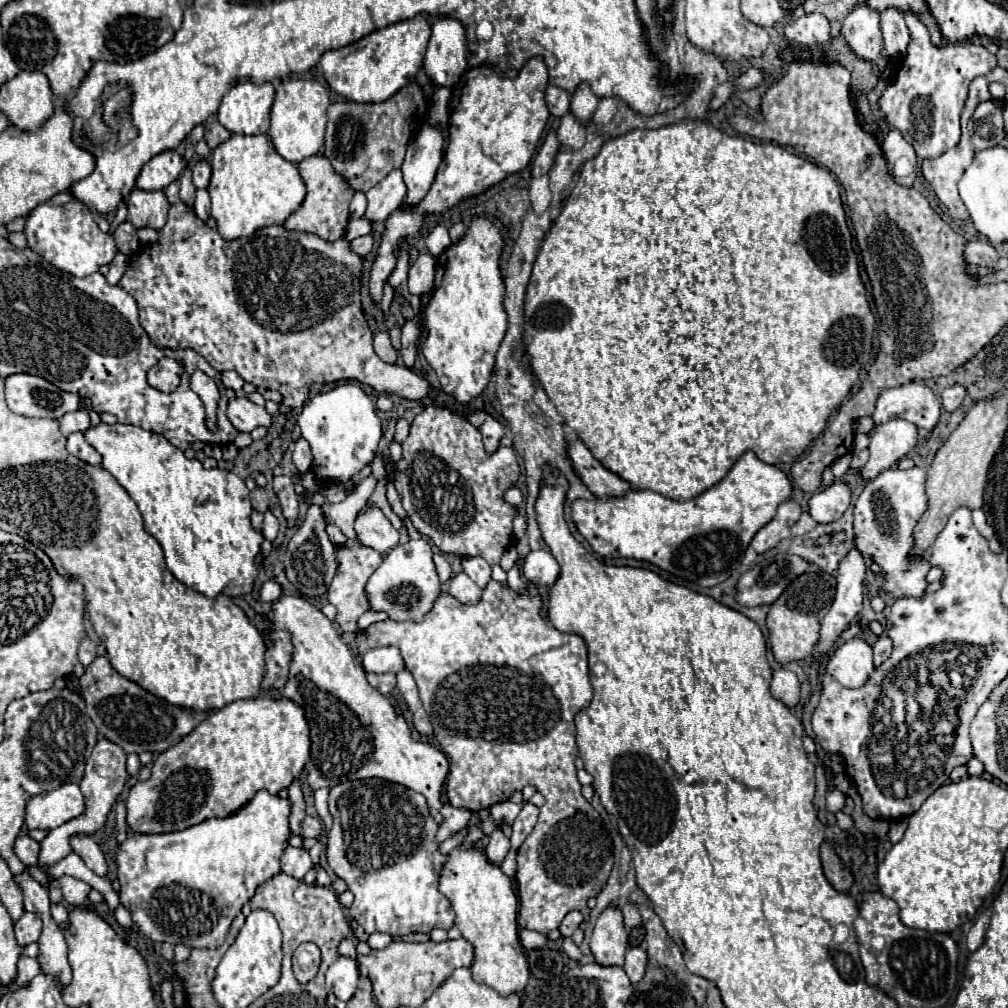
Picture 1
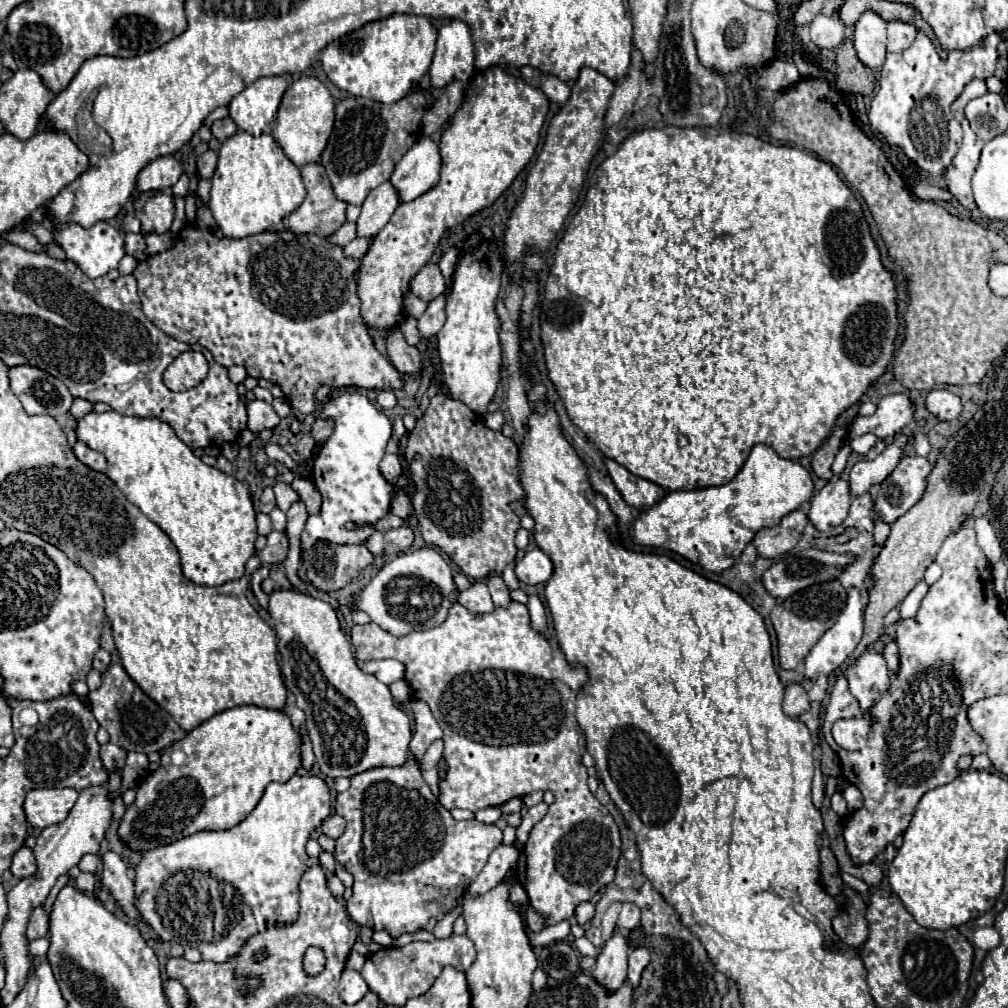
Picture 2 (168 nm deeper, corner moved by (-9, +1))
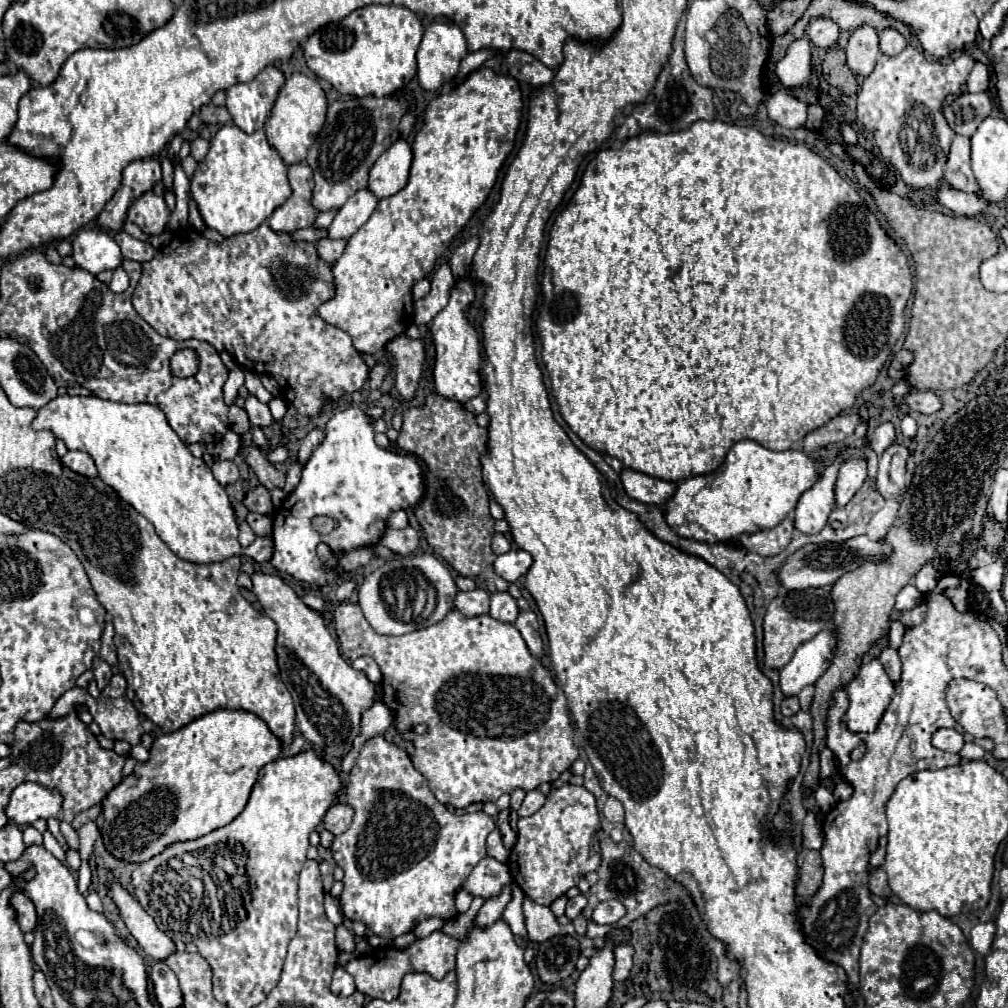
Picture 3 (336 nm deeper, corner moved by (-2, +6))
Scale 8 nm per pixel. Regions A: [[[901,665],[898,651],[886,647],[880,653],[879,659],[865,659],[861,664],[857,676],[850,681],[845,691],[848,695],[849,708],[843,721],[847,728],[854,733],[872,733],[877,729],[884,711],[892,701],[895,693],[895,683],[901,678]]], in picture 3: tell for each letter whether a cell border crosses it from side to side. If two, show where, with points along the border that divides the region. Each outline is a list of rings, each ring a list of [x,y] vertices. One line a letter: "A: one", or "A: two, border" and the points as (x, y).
A: two, border (879, 659), (885, 674), (894, 683)

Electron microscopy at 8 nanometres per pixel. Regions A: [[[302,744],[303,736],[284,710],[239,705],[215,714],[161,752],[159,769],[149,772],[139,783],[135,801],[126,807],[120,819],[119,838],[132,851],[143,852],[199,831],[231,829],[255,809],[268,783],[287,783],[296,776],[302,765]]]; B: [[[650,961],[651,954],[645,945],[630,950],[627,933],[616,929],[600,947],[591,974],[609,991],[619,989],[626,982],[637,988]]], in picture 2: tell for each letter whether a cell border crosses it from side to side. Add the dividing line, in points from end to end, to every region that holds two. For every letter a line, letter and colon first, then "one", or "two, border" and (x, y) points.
A: one
B: two, border (630, 950), (627, 958), (628, 981)

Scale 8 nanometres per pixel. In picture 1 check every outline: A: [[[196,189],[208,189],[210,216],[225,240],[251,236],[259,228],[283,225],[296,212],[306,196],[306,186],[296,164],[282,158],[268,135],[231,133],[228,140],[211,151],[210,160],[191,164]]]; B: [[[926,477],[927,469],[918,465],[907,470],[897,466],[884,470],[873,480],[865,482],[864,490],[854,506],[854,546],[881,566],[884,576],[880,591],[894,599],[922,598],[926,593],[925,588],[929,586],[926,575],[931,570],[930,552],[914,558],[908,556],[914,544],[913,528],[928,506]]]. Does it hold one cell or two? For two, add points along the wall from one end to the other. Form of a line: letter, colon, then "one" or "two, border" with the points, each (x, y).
A: two, border (210, 160), (211, 176), (207, 188)
B: one

